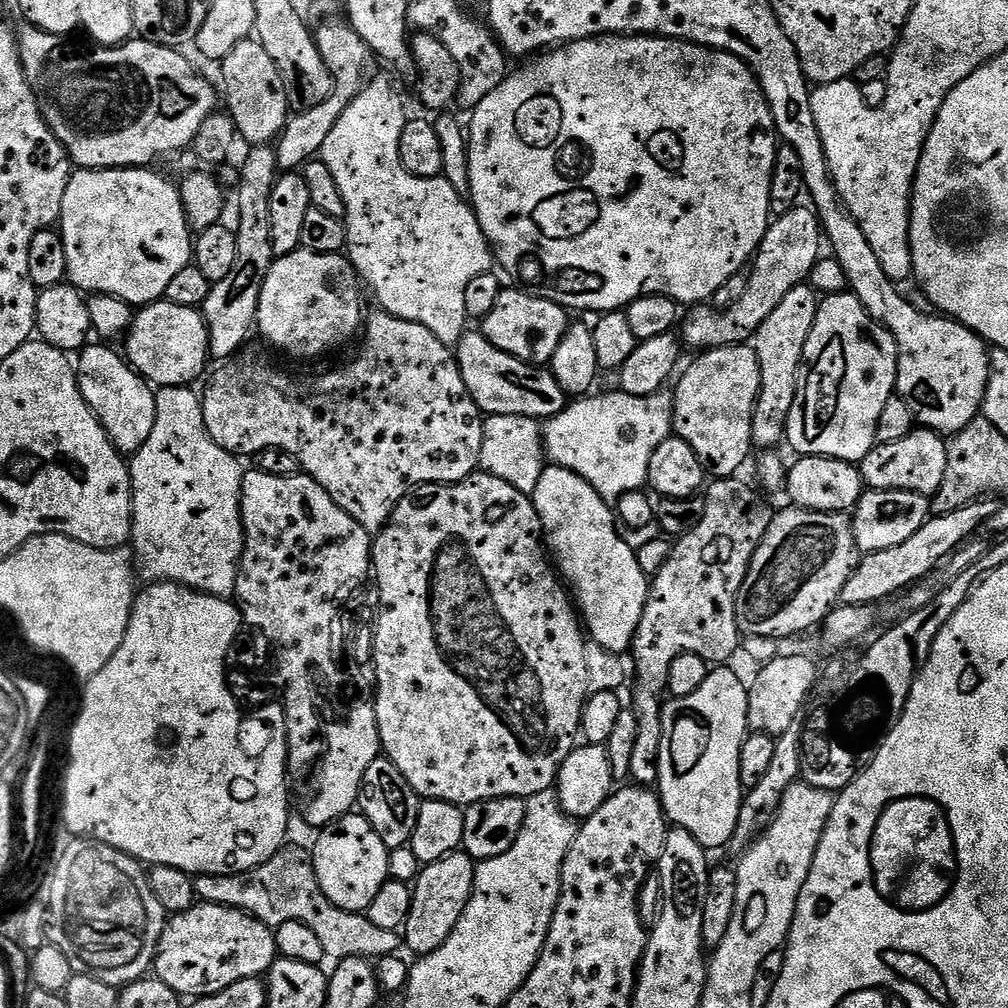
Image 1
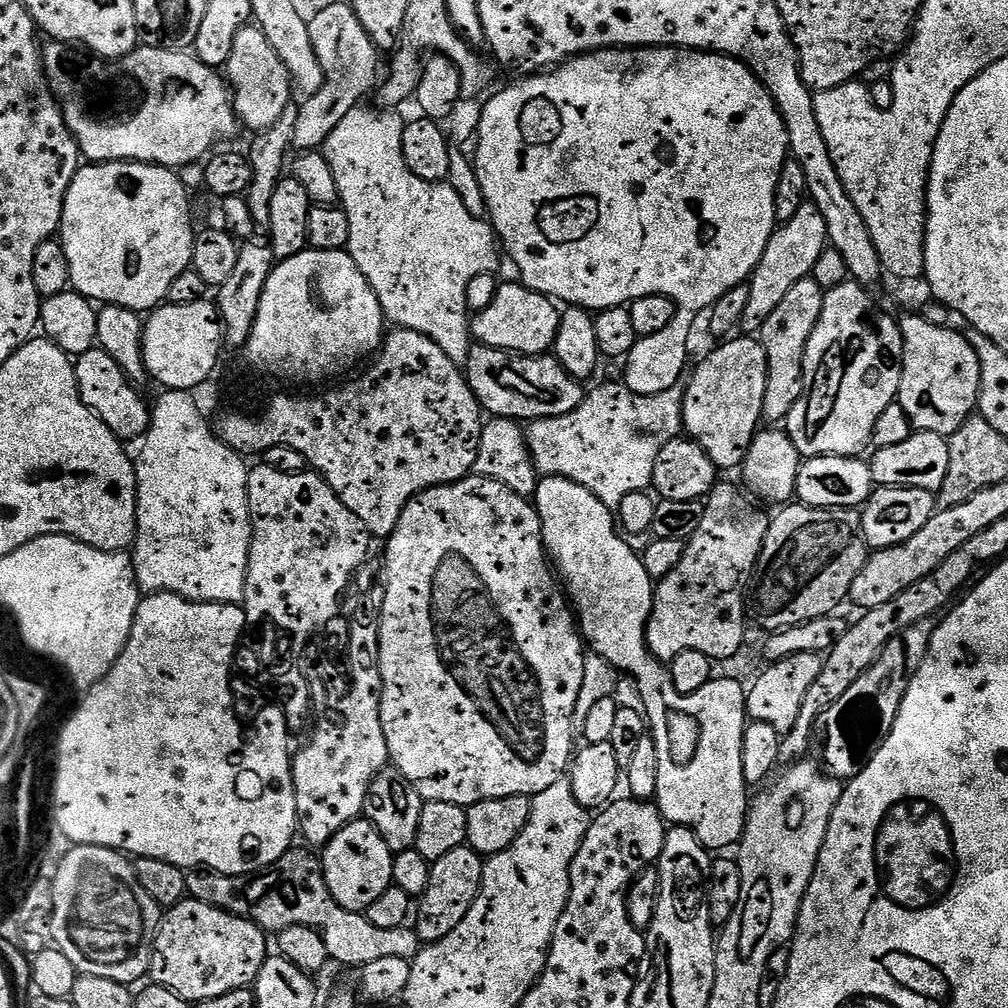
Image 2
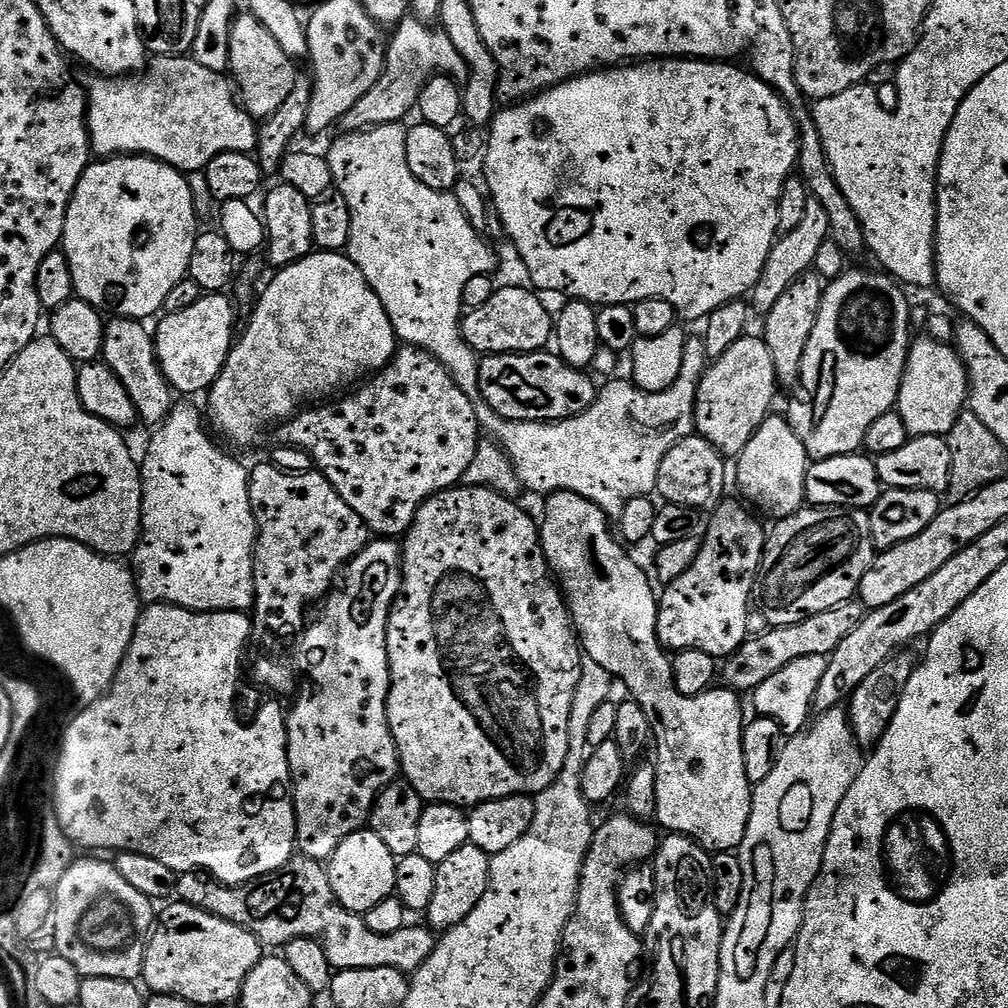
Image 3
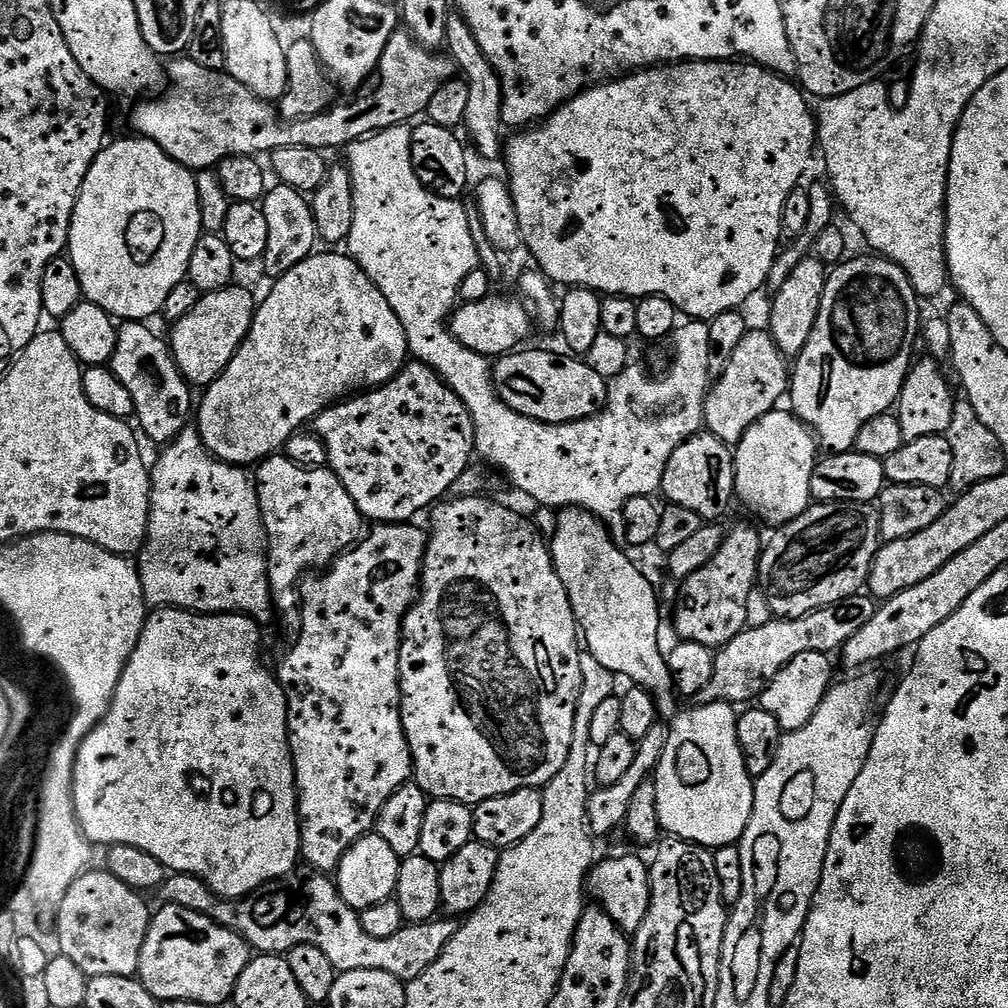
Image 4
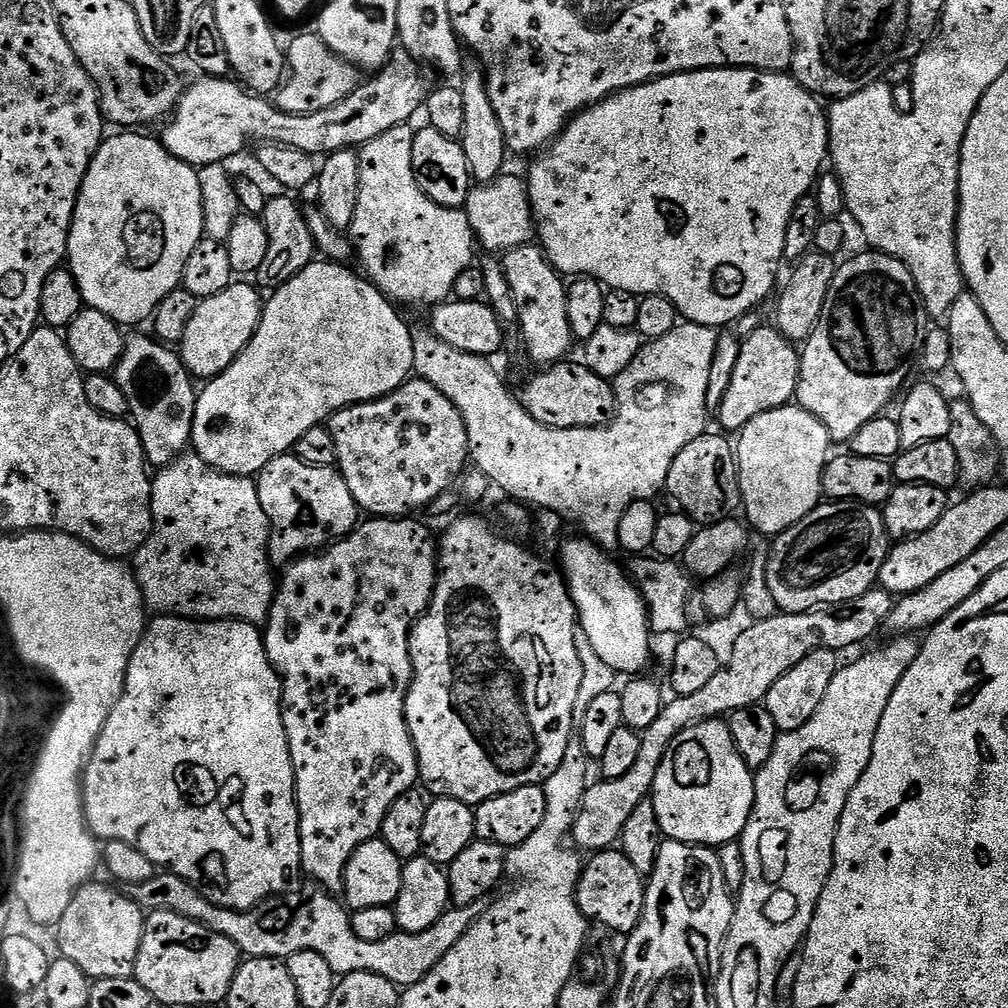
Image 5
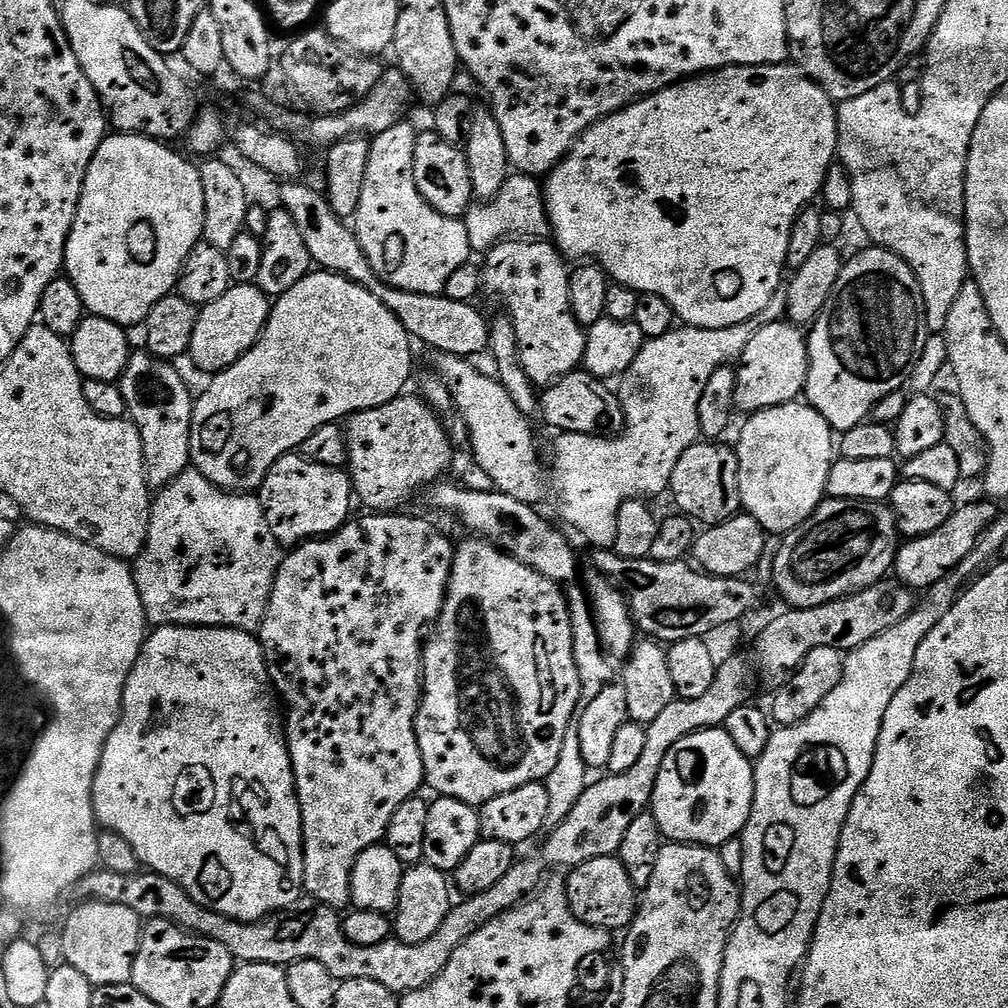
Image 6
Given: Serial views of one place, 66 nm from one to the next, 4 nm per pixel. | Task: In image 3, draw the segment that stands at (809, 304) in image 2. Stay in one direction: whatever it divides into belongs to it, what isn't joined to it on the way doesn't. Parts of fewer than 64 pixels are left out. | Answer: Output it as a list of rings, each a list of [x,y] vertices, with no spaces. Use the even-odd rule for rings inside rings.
[[[809,270],[799,276],[774,302],[774,306],[766,313],[764,319],[764,332],[762,339],[770,350],[770,358],[774,358],[776,378],[781,385],[789,390],[795,389],[800,382],[802,358],[806,354],[806,342],[810,342],[810,334],[814,334],[814,322],[818,322],[818,310],[822,306],[822,298],[826,281],[815,270]]]

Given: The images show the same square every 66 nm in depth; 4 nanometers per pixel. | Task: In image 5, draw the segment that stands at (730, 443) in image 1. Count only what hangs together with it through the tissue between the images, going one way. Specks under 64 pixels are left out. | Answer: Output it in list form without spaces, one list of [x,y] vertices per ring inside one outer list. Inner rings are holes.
[[[763,326],[745,335],[738,366],[734,366],[734,378],[730,378],[730,390],[726,390],[726,398],[718,409],[720,424],[725,428],[721,429],[728,434],[739,433],[758,415],[787,405],[795,397],[799,381],[800,352],[793,341],[786,339],[774,326]]]

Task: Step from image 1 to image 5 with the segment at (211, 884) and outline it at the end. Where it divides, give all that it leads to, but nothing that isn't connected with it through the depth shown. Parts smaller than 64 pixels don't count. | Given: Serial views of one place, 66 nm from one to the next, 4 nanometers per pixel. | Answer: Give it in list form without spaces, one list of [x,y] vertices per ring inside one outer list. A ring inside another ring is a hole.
[[[161,871],[150,878],[150,882],[131,885],[130,895],[145,913],[182,914],[182,918],[190,918],[190,922],[198,922],[206,926],[206,930],[222,934],[222,938],[230,938],[230,942],[234,942],[234,946],[238,946],[245,957],[287,958],[302,950],[310,950],[314,954],[322,954],[322,958],[330,962],[330,970],[340,976],[349,976],[355,972],[378,974],[401,990],[412,984],[421,984],[426,974],[430,974],[434,966],[438,966],[438,962],[442,962],[442,958],[454,950],[458,938],[470,930],[472,923],[482,915],[486,907],[484,900],[461,908],[452,906],[442,914],[442,918],[438,918],[434,926],[430,926],[430,930],[397,930],[390,934],[390,938],[382,938],[382,942],[365,942],[363,938],[358,938],[358,934],[354,934],[349,909],[333,893],[312,886],[308,886],[305,892],[293,890],[283,898],[265,900],[249,912],[230,910],[210,902],[210,898],[202,895],[195,884],[178,878],[173,872]]]

